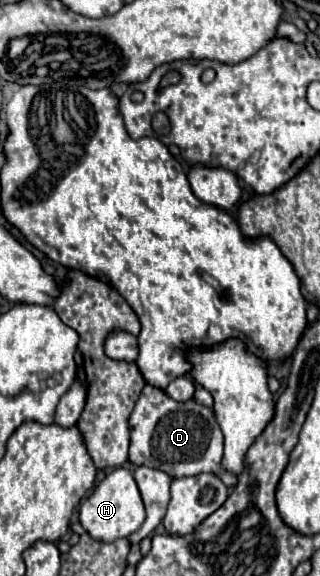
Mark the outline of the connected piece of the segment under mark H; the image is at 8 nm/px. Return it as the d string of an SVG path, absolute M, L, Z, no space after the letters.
M126 467L114 469L96 489L94 493L80 505L80 523L90 533L92 539L102 543L112 543L122 537L132 535L140 529L144 523L146 513L142 505L142 497L138 491L138 485L134 481L134 475Z

